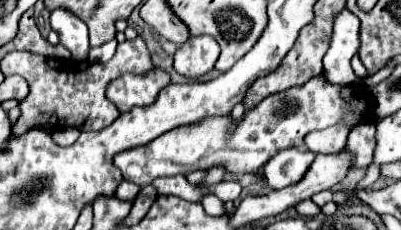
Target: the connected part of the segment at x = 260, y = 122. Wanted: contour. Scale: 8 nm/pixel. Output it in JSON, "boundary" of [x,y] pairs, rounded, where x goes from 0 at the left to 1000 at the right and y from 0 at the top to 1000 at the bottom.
{"boundary":[[[791,322],[751,374],[656,426],[646,452],[611,478],[596,522],[586,522],[576,487],[556,504],[516,504],[486,539],[431,557],[362,635],[297,661],[282,704],[312,783],[352,817],[397,765],[466,765],[486,739],[521,739],[531,722],[556,722],[571,757],[626,757],[651,739],[696,652],[746,643],[756,600],[781,565],[805,565],[835,539],[880,557],[905,522],[930,522],[930,470],[930,435],[910,374],[850,374],[820,357],[805,322]]]}

